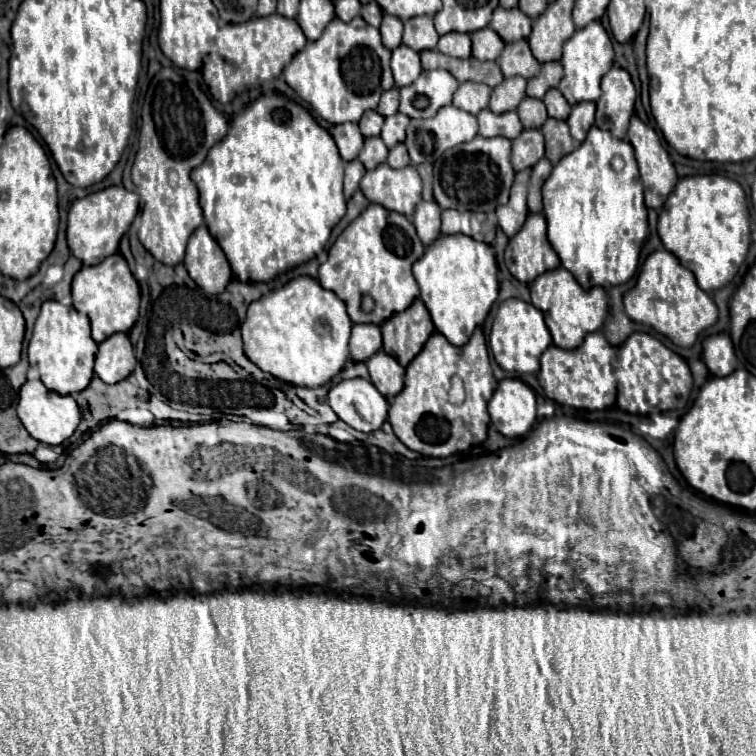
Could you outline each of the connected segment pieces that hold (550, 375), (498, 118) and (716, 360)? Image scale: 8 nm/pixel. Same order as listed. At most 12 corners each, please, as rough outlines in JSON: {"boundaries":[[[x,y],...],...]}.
{"boundaries":[[[587,334],[551,344],[539,384],[559,404],[603,410],[617,398],[615,348]],[[515,110],[477,114],[479,134],[513,140],[523,130]],[[729,334],[703,340],[703,362],[713,376],[737,368]]]}

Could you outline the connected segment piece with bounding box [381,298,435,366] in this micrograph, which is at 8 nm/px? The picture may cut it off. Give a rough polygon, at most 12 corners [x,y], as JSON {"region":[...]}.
{"region":[[417,298],[385,320],[383,350],[407,366],[435,332]]}

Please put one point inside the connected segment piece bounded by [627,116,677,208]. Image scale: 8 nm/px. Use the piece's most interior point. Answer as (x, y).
(658, 174)

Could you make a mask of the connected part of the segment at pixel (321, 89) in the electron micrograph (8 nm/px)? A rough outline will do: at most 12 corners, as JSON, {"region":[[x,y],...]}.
{"region":[[335,16],[283,78],[323,120],[359,122],[395,84],[379,30]]}

